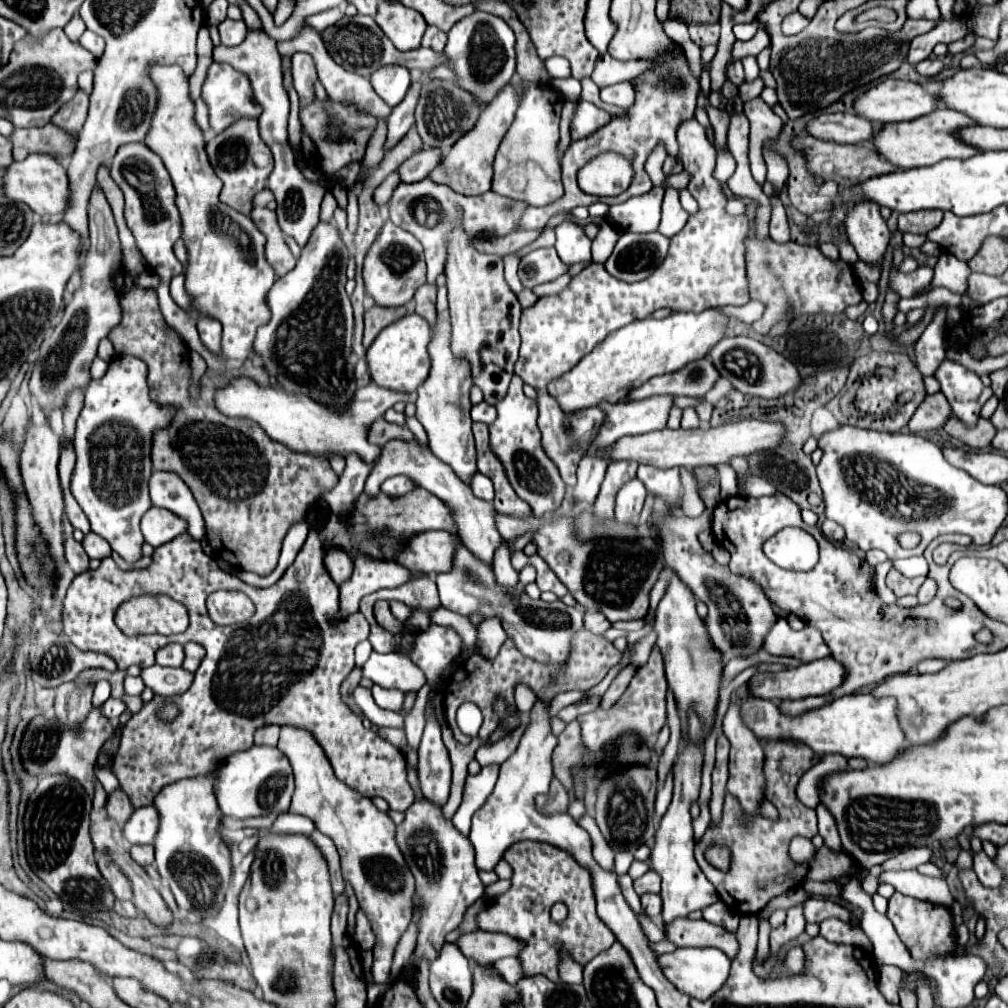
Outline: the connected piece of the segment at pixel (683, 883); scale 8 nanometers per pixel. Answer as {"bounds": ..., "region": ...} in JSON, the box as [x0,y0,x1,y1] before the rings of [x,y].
{"bounds":[650,747,718,925],"region":[[[686,747],[682,755],[674,763],[674,797],[666,811],[666,815],[660,821],[660,827],[656,831],[656,841],[650,853],[650,867],[662,877],[662,917],[664,925],[670,925],[676,917],[688,917],[690,911],[708,907],[712,901],[718,899],[712,883],[702,875],[702,869],[698,867],[694,859],[694,833],[692,833],[692,817],[690,817],[690,803],[698,799],[700,791],[700,771],[694,771],[702,763],[702,751],[698,747]]]}

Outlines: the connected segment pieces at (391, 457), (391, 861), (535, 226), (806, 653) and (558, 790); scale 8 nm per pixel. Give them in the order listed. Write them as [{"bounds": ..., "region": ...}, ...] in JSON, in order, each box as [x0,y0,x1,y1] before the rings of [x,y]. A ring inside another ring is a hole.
[{"bounds":[364,443,504,567],"region":[[[390,443],[390,447],[384,447],[380,461],[374,465],[374,471],[370,473],[364,491],[368,495],[376,495],[380,491],[380,485],[384,483],[384,479],[394,477],[394,475],[406,475],[416,485],[428,489],[438,499],[442,499],[454,511],[454,519],[458,519],[458,527],[460,527],[458,535],[462,537],[464,547],[484,565],[488,565],[488,567],[494,565],[494,553],[504,543],[504,539],[498,535],[498,531],[494,527],[494,507],[490,503],[478,499],[470,491],[470,487],[462,479],[458,479],[458,475],[454,475],[452,467],[446,467],[446,463],[442,463],[438,457],[434,457],[428,449],[422,451],[422,447],[416,443]]]},{"bounds":[278,727,416,983],"region":[[[284,727],[280,731],[278,749],[290,759],[296,779],[290,813],[310,817],[316,829],[336,843],[342,875],[352,885],[376,935],[372,977],[376,983],[386,983],[394,961],[394,949],[412,919],[416,893],[414,877],[396,843],[396,825],[386,813],[376,809],[372,799],[336,779],[326,753],[318,747],[318,743],[314,743],[314,739],[310,739],[310,735],[306,735],[306,731]]]},{"bounds":[518,49,700,231],"region":[[[684,49],[678,55],[672,55],[670,51],[666,51],[664,55],[650,59],[654,63],[654,67],[646,69],[642,75],[634,77],[630,83],[636,91],[636,99],[634,105],[626,109],[626,115],[620,117],[612,117],[604,127],[600,127],[598,131],[594,131],[592,135],[572,141],[570,147],[566,149],[564,157],[562,157],[562,183],[564,183],[564,195],[560,199],[556,199],[554,203],[550,203],[548,207],[528,207],[524,209],[520,223],[518,223],[518,231],[540,231],[548,219],[560,211],[572,211],[578,205],[588,207],[594,201],[602,201],[606,205],[614,205],[614,203],[622,203],[632,195],[642,195],[648,191],[648,175],[644,171],[644,163],[650,157],[650,153],[658,147],[664,145],[666,153],[670,157],[678,155],[678,141],[676,141],[676,131],[680,127],[680,123],[690,121],[696,105],[698,105],[698,93],[700,93],[700,79],[692,73],[690,63],[684,55]],[[602,151],[618,151],[622,155],[626,155],[632,165],[634,165],[634,181],[632,185],[616,197],[596,197],[596,195],[588,195],[584,191],[578,189],[576,183],[576,173],[580,167],[584,167],[592,157],[596,157]]]},{"bounds":[762,603,830,663],"region":[[[771,603],[773,611],[778,616],[776,625],[768,631],[764,637],[762,649],[766,649],[772,655],[786,655],[786,657],[798,657],[804,663],[814,661],[820,657],[828,657],[830,649],[822,639],[822,633],[814,627],[804,627],[798,616],[792,614],[788,616],[787,621],[784,619],[788,615],[782,611],[776,604]]]},{"bounds":[538,779,570,811],"region":[[[552,779],[550,793],[546,795],[546,799],[538,799],[538,807],[542,807],[542,811],[566,811],[568,801],[570,795],[564,785],[558,779]]]}]

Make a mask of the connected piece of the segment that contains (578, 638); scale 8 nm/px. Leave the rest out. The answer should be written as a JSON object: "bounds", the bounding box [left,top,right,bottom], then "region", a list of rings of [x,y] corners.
{"bounds":[444,631,622,745],"region":[[[580,631],[572,637],[570,641],[570,655],[566,659],[566,663],[562,667],[556,667],[556,665],[542,665],[534,659],[528,659],[524,657],[512,639],[506,639],[502,649],[500,649],[500,655],[496,659],[486,659],[482,655],[470,655],[464,665],[460,665],[454,675],[446,681],[446,687],[444,687],[444,709],[446,709],[446,723],[448,727],[452,729],[454,733],[454,739],[462,745],[468,745],[470,743],[470,737],[466,737],[458,725],[456,725],[456,709],[466,703],[466,701],[472,701],[480,707],[480,711],[484,713],[484,725],[480,727],[480,737],[486,739],[496,727],[498,727],[498,721],[500,721],[500,715],[494,711],[494,703],[498,699],[504,699],[508,709],[514,711],[516,709],[516,703],[514,703],[514,689],[518,683],[524,683],[528,685],[540,699],[552,699],[554,695],[562,693],[562,691],[586,691],[594,685],[598,685],[606,673],[622,659],[622,653],[614,649],[614,645],[590,631]]]}

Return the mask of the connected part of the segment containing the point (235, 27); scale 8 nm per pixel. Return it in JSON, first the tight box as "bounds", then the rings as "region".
{"bounds":[218,19,246,47],"region":[[[226,19],[218,25],[218,31],[220,31],[220,39],[222,39],[222,45],[228,45],[228,47],[234,47],[234,45],[240,45],[244,39],[246,39],[246,23],[244,21],[234,21],[234,19]]]}

